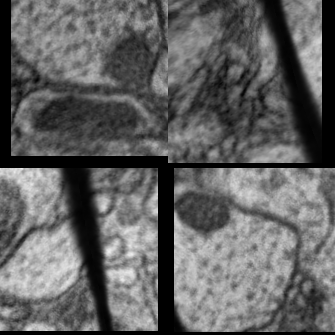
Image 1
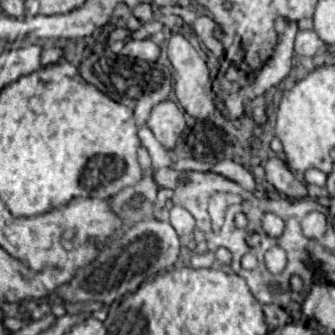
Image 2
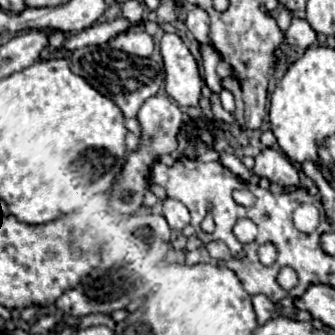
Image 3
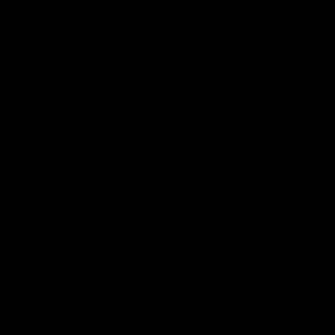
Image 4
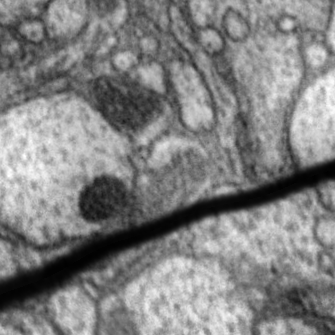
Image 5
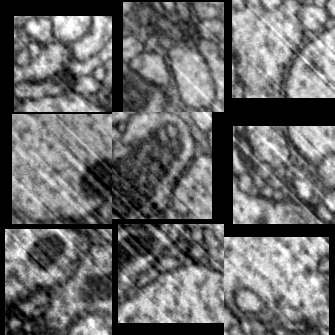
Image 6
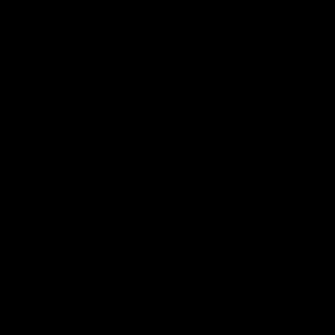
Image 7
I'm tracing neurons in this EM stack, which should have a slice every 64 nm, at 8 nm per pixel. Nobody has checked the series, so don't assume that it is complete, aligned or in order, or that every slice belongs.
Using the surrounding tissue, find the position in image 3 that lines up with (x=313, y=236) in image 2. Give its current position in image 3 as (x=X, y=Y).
(x=305, y=228)

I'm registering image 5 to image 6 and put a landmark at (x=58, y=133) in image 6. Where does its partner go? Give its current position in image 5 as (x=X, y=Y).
(x=55, y=148)

